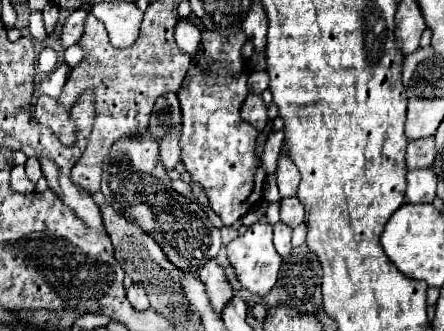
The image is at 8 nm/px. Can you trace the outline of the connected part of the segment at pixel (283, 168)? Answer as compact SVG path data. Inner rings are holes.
M288 155L278 157L276 177L278 177L280 195L282 197L294 197L296 189L298 189L298 183L300 183L300 173L298 173L298 167L292 163L292 159Z

